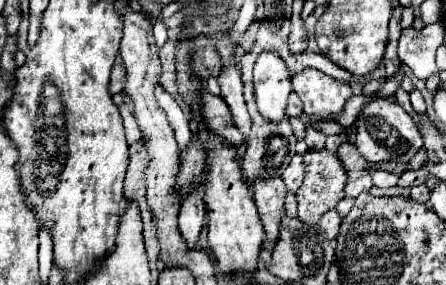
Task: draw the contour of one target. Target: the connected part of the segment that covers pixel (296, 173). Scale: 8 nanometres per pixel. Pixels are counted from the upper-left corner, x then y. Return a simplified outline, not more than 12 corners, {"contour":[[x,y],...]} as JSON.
{"contour":[[294,156],[282,180],[290,192],[296,192],[304,178],[302,156]]}

